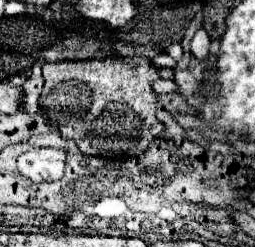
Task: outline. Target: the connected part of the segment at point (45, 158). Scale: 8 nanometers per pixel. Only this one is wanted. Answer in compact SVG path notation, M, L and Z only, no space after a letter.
M33 148L17 158L17 170L31 182L59 180L65 170L65 152L57 148Z

